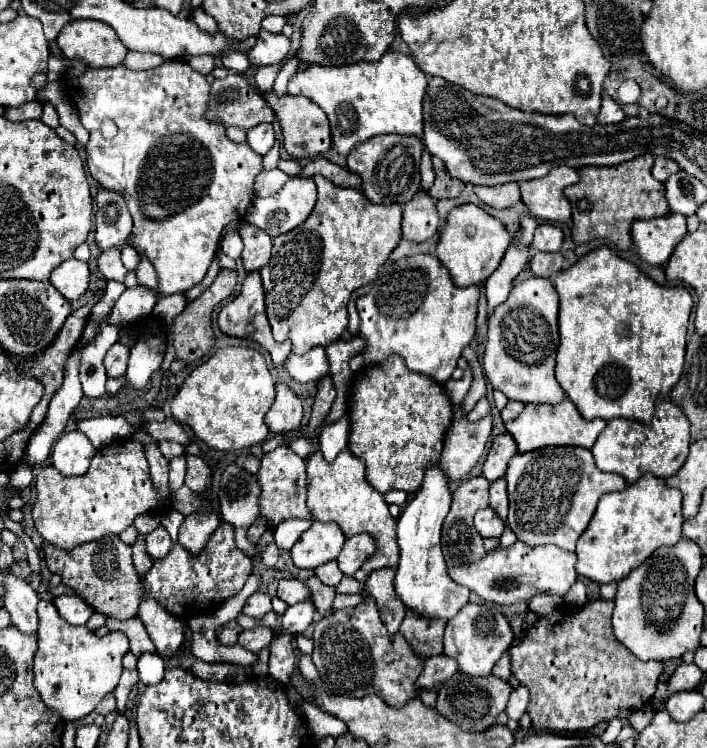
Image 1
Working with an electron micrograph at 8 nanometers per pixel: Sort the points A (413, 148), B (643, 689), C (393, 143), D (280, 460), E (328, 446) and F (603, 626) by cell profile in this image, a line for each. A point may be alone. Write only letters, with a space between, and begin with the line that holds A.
A C
B F
D
E

